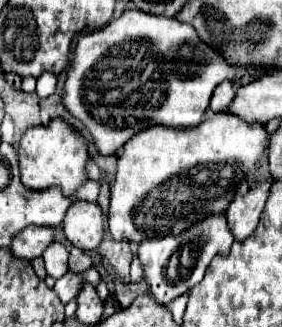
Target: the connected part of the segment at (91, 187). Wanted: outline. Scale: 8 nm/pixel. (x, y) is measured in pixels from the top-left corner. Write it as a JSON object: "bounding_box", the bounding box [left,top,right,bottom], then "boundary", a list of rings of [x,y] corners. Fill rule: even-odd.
{"bounding_box":[74,181,100,201],"boundary":[[[88,181],[86,183],[86,187],[82,189],[82,191],[78,191],[78,195],[74,195],[74,197],[82,197],[82,199],[86,199],[86,201],[96,201],[98,199],[98,193],[100,193],[100,183],[98,181]]]}

